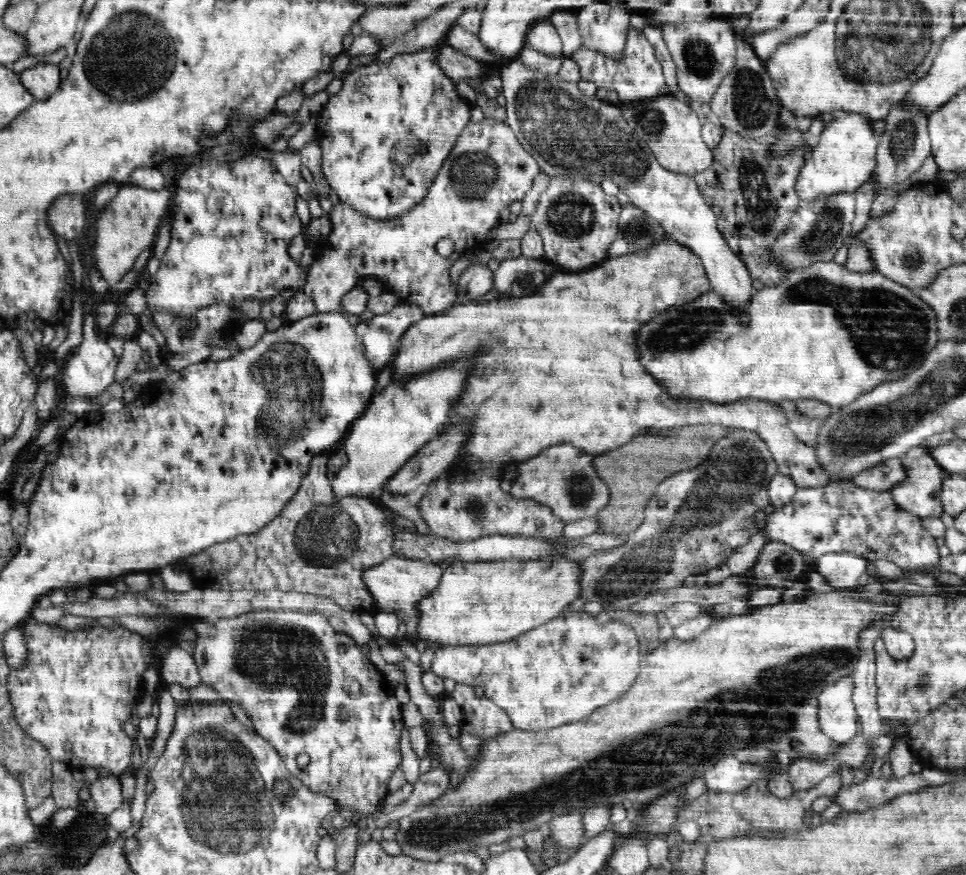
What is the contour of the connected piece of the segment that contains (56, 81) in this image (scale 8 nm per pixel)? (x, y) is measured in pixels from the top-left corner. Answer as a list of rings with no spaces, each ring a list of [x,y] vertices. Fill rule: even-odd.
[[[37,63],[20,74],[21,83],[36,101],[46,100],[60,86],[60,69],[51,63]]]

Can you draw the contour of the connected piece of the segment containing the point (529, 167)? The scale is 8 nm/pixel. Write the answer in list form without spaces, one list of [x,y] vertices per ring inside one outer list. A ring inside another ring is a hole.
[[[486,118],[478,124],[470,123],[456,142],[456,148],[452,148],[452,154],[442,163],[427,195],[411,211],[397,218],[378,220],[335,199],[329,212],[331,233],[320,240],[322,254],[315,255],[309,265],[302,292],[313,299],[318,313],[337,312],[341,309],[341,298],[360,286],[362,278],[371,277],[379,279],[395,292],[400,303],[403,301],[419,306],[426,315],[447,312],[456,304],[457,298],[457,288],[450,279],[450,267],[454,261],[463,254],[477,252],[484,245],[486,234],[496,237],[500,210],[508,208],[516,200],[522,201],[540,173],[542,171],[536,159],[520,145],[506,121]],[[442,238],[450,238],[454,243],[455,250],[451,257],[443,258],[437,252],[436,245]]]

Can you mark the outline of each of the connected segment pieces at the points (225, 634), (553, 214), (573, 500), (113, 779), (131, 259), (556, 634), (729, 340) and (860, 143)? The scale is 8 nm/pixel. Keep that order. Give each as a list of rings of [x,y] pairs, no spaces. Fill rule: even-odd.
[[[264,609],[240,614],[236,618],[224,618],[216,624],[194,619],[192,629],[196,633],[193,658],[198,668],[201,684],[212,687],[224,700],[236,702],[240,708],[243,708],[244,712],[252,720],[252,723],[254,723],[256,734],[262,739],[266,739],[280,753],[284,766],[292,775],[300,780],[300,783],[316,794],[326,795],[328,798],[336,800],[338,810],[350,809],[354,810],[355,814],[360,813],[367,816],[375,815],[381,811],[377,810],[378,800],[384,799],[387,796],[390,776],[392,776],[396,766],[402,760],[400,739],[404,730],[404,722],[402,720],[400,703],[393,696],[393,689],[395,687],[388,681],[383,672],[374,666],[369,656],[362,654],[358,648],[358,643],[351,638],[350,634],[336,632],[328,618],[318,612],[304,613]],[[340,644],[343,644],[344,648],[346,648],[344,652],[339,652],[338,646]],[[354,682],[358,682],[358,696],[352,696],[348,691],[348,684],[354,684]],[[302,754],[308,756],[308,764],[299,768],[298,756],[302,756]]]
[[[552,176],[532,213],[532,228],[542,237],[545,257],[567,272],[579,272],[599,265],[618,234],[622,204],[616,196],[604,194],[600,183]]]
[[[554,444],[545,448],[538,456],[532,457],[519,464],[518,474],[511,480],[510,488],[506,491],[518,499],[532,499],[547,506],[551,512],[559,516],[565,524],[570,524],[580,518],[592,518],[608,504],[608,485],[600,477],[596,476],[593,467],[594,455],[586,453],[582,448],[576,448],[572,444]]]
[[[119,774],[96,778],[94,783],[87,787],[92,797],[92,802],[86,802],[90,812],[95,812],[103,818],[109,818],[112,812],[122,808],[124,796],[122,796],[122,783]]]
[[[125,184],[110,204],[103,208],[102,214],[108,214],[110,222],[101,222],[95,226],[92,264],[108,284],[120,282],[133,268],[142,251],[152,250],[159,228],[168,216],[168,208],[172,207],[173,198],[173,188],[144,189]]]
[[[564,611],[560,618],[550,620],[548,624],[534,628],[534,630],[526,632],[516,639],[488,645],[460,645],[460,646],[441,646],[436,650],[436,656],[432,661],[431,671],[434,674],[444,678],[452,678],[458,684],[467,684],[468,686],[482,686],[484,688],[484,696],[494,701],[496,705],[503,708],[510,720],[513,722],[513,727],[526,732],[547,731],[552,728],[557,728],[571,723],[578,722],[577,720],[587,718],[594,711],[604,705],[610,704],[613,700],[619,698],[623,692],[626,692],[632,683],[636,680],[639,673],[639,665],[641,664],[640,657],[642,653],[639,651],[639,640],[635,631],[628,625],[611,621],[609,624],[600,624],[592,622],[595,618],[586,612],[569,612]]]
[[[834,261],[814,262],[806,268],[791,271],[790,275],[776,286],[756,290],[751,296],[751,303],[747,304],[746,313],[750,317],[750,323],[747,326],[742,325],[740,319],[736,319],[737,313],[737,308],[724,303],[724,299],[720,298],[714,289],[706,292],[700,300],[692,300],[692,304],[667,308],[666,311],[643,324],[642,330],[640,330],[639,361],[644,365],[646,372],[653,376],[659,382],[660,387],[666,389],[668,395],[671,396],[695,397],[697,400],[703,397],[703,400],[712,400],[716,404],[732,404],[733,401],[742,400],[742,398],[758,398],[772,403],[808,398],[825,402],[833,409],[837,409],[852,404],[852,401],[856,400],[858,396],[871,392],[884,381],[900,380],[909,372],[914,372],[920,368],[926,355],[940,341],[935,309],[930,308],[918,295],[918,292],[894,282],[878,270],[854,272]]]
[[[835,113],[835,119],[825,124],[820,134],[820,142],[813,146],[811,156],[807,158],[796,182],[800,200],[818,200],[834,194],[855,194],[873,176],[877,165],[876,152],[879,138],[872,129],[872,120],[860,113]]]

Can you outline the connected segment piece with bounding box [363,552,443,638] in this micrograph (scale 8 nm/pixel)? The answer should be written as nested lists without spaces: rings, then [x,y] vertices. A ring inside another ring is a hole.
[[[393,552],[392,556],[383,563],[378,563],[366,570],[363,581],[368,586],[368,592],[376,598],[378,608],[396,614],[400,622],[406,623],[409,636],[413,638],[416,636],[416,628],[420,626],[420,620],[423,619],[423,613],[420,612],[420,600],[432,596],[432,592],[439,587],[442,575],[443,569],[440,564],[430,564],[426,560],[419,560],[419,557]]]

